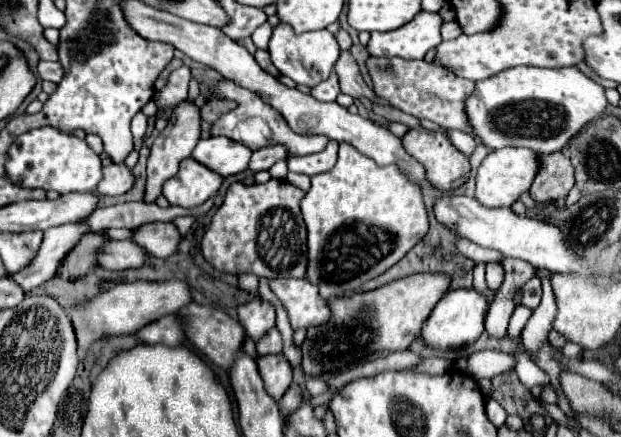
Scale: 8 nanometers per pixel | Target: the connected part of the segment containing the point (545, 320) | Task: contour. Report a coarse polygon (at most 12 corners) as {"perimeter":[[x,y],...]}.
{"perimeter":[[548,274],[544,296],[524,326],[520,340],[530,354],[548,342],[556,312],[556,296]]}

